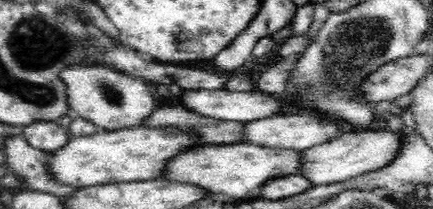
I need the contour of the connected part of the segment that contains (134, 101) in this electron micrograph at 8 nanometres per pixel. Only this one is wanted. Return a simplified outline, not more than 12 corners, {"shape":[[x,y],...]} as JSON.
{"shape":[[103,64],[58,75],[72,114],[100,130],[137,127],[149,84]]}

